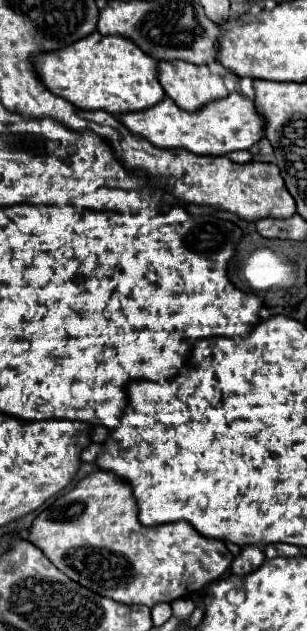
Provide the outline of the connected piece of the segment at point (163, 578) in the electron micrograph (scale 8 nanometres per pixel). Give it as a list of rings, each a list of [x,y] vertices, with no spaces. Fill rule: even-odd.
[[[95,471],[87,475],[71,491],[59,495],[51,507],[41,511],[29,529],[29,541],[37,545],[43,553],[47,553],[47,557],[69,579],[79,581],[83,587],[89,587],[91,591],[125,605],[141,603],[147,607],[155,607],[163,601],[171,603],[179,597],[189,597],[207,587],[209,583],[221,579],[233,561],[233,553],[227,549],[225,541],[203,537],[187,521],[153,527],[141,525],[131,485],[105,471]]]

